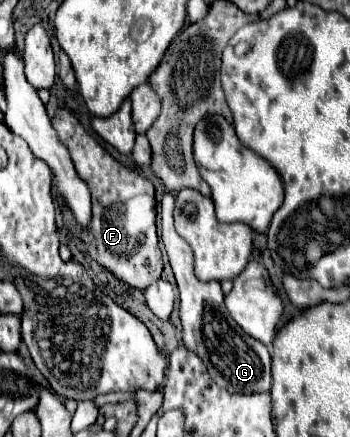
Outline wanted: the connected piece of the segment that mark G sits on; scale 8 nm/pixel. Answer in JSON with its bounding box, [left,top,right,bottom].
[161,193,271,393]

